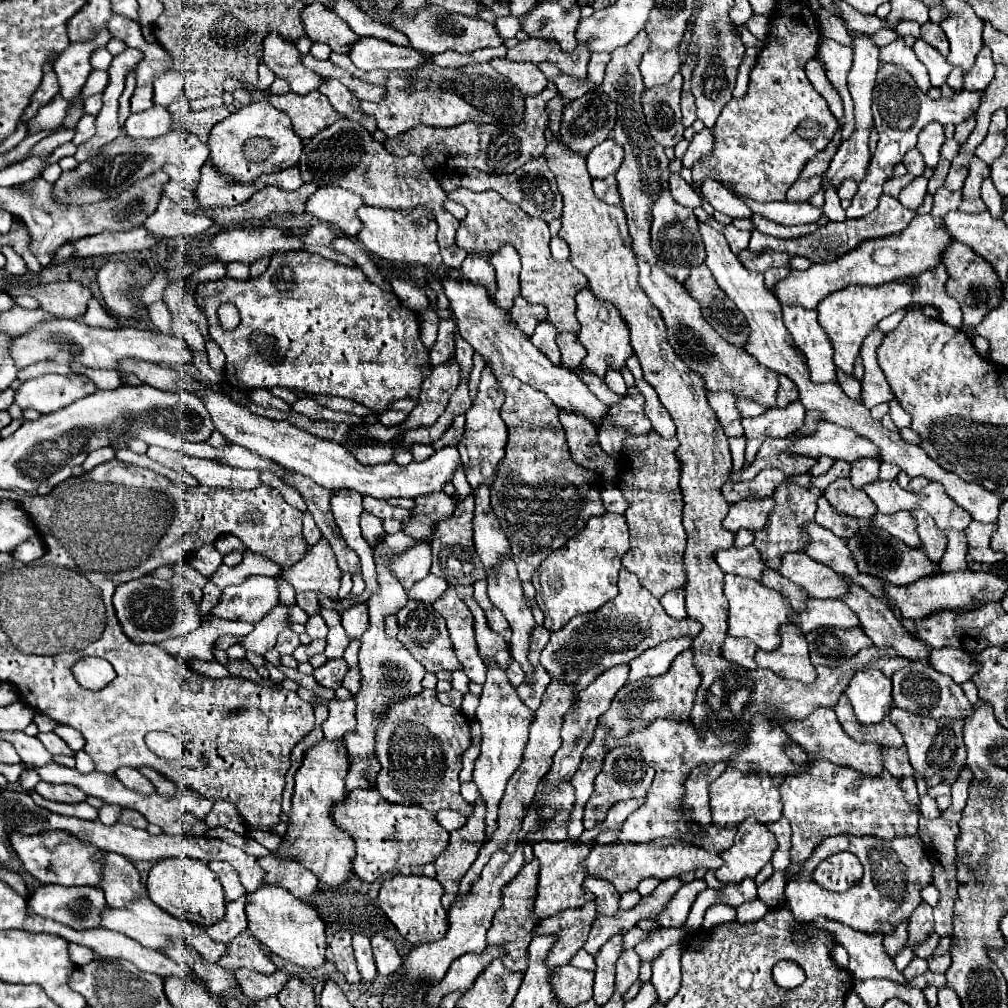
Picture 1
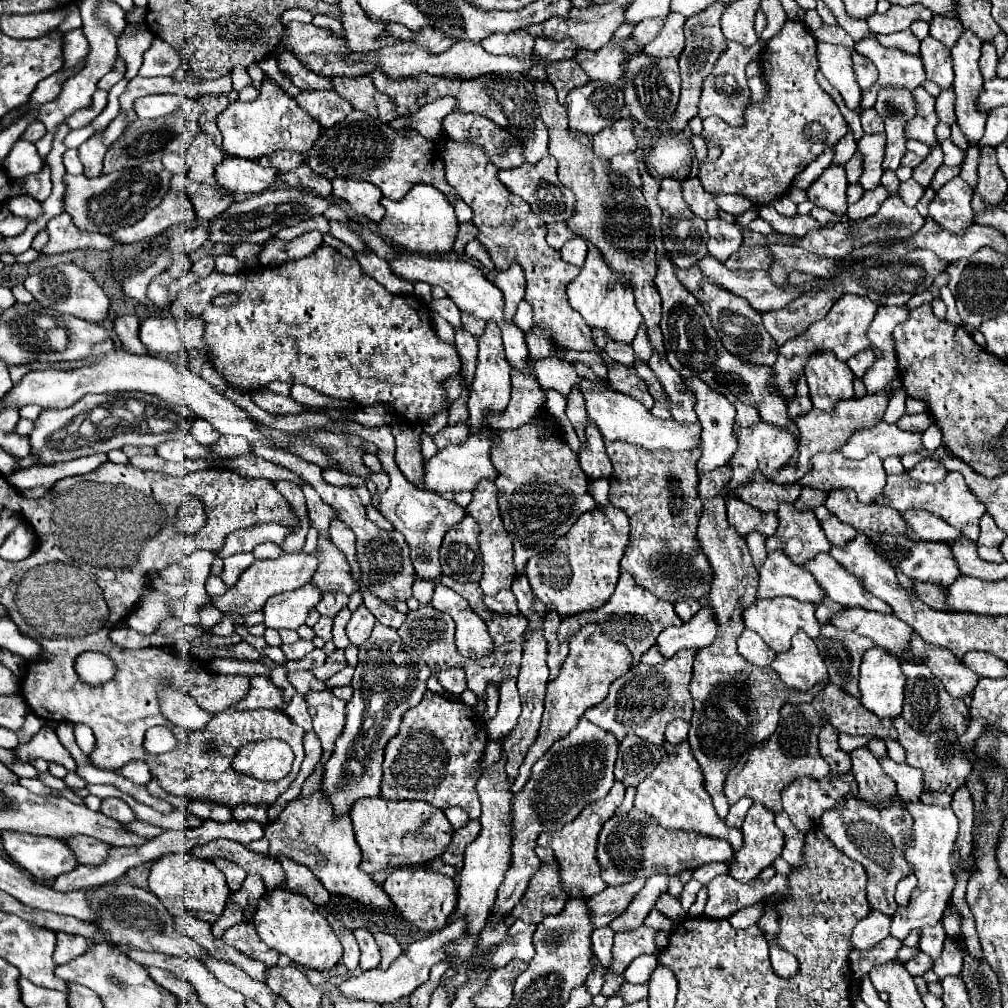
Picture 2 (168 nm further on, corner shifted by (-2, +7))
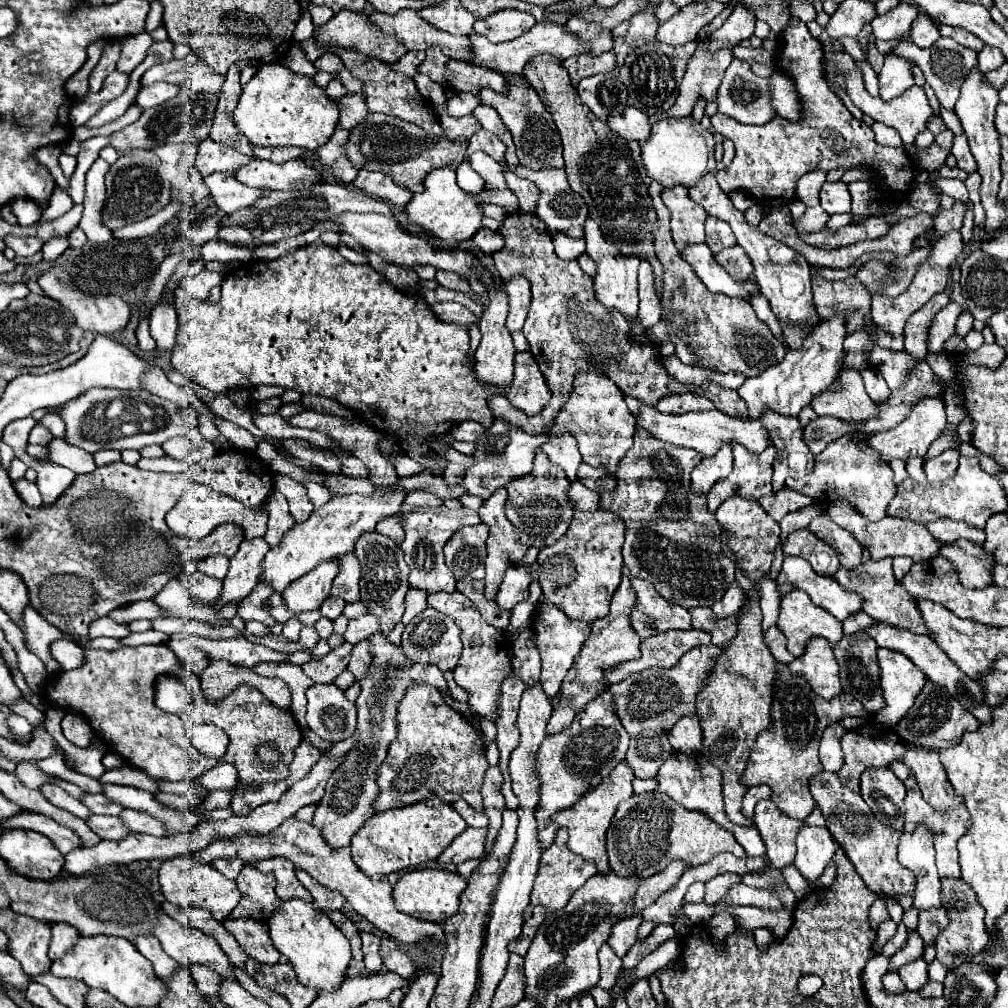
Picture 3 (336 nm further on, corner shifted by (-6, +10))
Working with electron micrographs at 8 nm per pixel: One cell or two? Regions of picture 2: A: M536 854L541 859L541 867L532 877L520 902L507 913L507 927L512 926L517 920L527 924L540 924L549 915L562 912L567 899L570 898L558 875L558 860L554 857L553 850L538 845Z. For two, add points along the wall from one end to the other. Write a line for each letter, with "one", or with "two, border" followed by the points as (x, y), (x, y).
A: one

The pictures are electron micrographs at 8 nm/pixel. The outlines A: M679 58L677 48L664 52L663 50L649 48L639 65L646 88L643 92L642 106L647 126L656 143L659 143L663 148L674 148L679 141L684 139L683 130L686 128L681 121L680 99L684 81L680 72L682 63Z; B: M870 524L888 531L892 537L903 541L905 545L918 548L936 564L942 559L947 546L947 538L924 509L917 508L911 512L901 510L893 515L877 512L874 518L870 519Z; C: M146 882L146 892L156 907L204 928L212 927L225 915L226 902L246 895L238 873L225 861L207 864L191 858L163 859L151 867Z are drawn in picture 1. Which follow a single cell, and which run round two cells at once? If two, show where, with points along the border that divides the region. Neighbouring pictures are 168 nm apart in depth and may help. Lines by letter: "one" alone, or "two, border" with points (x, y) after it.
A: two, border (679, 72), (665, 84), (646, 88)
B: two, border (910, 512), (918, 535), (918, 548)
C: two, border (208, 864), (218, 878), (226, 901)

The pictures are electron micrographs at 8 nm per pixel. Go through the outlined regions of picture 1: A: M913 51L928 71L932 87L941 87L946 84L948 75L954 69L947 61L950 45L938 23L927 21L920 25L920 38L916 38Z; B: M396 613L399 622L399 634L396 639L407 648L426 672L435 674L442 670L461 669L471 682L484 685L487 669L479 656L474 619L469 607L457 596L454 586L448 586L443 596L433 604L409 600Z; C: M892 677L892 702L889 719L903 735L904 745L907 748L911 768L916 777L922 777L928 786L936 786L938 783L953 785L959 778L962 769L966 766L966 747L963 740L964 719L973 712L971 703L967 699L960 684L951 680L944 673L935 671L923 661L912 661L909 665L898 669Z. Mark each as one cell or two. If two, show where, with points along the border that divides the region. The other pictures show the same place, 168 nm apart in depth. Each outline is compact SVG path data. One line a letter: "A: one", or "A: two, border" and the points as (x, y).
A: two, border (920, 38), (932, 45), (945, 58)
B: two, border (432, 604), (434, 610), (445, 621), (445, 628), (452, 642), (454, 654), (462, 669)
C: two, border (893, 706), (936, 719), (945, 716), (958, 717), (962, 721)

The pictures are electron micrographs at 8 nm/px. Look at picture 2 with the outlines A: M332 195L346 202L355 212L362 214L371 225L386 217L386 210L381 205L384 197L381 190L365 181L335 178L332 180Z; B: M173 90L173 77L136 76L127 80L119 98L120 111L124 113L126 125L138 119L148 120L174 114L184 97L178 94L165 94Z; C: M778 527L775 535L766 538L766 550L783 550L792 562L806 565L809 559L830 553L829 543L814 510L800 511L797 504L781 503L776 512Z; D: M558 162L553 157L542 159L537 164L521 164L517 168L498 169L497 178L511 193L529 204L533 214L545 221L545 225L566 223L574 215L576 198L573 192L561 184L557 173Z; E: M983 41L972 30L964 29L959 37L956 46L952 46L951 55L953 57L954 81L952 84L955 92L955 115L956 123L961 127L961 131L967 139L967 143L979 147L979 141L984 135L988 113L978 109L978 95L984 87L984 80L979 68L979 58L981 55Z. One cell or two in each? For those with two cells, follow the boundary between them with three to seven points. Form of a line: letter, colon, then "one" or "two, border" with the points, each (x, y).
A: one
B: two, border (164, 94), (153, 93), (139, 97), (133, 103), (134, 112), (138, 118)
C: one
D: one
E: one

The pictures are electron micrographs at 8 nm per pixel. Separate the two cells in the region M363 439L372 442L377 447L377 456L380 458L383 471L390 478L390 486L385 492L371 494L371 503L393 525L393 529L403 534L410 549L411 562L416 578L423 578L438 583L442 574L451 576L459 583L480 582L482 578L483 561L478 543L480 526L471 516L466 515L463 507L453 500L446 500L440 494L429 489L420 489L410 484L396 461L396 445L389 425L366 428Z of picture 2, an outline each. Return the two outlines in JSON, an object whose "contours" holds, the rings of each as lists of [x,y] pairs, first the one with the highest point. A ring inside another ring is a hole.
{"contours":[[[[389,425],[366,428],[363,439],[377,447],[383,471],[390,478],[390,486],[385,492],[371,494],[371,503],[393,525],[393,529],[403,534],[410,549],[411,562],[416,578],[438,583],[442,575],[440,549],[443,537],[462,518],[465,510],[453,500],[446,500],[429,489],[420,489],[410,484],[396,461],[396,445]]],[[[465,515],[443,537],[440,549],[442,574],[459,583],[480,582],[483,561],[478,543],[480,526],[471,516]]]]}

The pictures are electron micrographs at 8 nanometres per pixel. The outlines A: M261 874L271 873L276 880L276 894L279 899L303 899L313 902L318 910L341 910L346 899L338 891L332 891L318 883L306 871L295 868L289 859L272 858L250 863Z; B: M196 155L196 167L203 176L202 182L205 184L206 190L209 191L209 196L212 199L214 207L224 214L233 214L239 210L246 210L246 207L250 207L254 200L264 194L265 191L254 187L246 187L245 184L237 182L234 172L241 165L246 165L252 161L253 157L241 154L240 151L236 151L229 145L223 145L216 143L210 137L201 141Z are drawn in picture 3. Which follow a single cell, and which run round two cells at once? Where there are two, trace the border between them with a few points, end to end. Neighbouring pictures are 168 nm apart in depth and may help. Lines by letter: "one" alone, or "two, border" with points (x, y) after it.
A: two, border (296, 868), (294, 875), (313, 901)
B: two, border (233, 172), (231, 170), (224, 170), (212, 172), (203, 177)

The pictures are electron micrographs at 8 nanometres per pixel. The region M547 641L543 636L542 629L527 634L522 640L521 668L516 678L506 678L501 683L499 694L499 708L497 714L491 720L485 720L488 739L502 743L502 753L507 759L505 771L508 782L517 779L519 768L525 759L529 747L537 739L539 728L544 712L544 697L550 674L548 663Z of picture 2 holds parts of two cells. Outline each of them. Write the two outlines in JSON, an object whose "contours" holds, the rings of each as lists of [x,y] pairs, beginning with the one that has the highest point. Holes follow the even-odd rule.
{"contours":[[[[542,629],[532,631],[524,637],[522,640],[521,668],[518,676],[516,676],[516,686],[520,696],[522,712],[513,731],[507,734],[507,737],[501,742],[502,753],[505,755],[505,759],[507,759],[505,771],[507,772],[509,783],[517,779],[519,768],[525,759],[525,755],[529,747],[534,744],[539,733],[544,712],[544,697],[550,674],[547,656],[547,641],[545,641]]],[[[506,678],[500,683],[500,689],[496,690],[496,693],[499,694],[497,714],[491,720],[488,718],[485,720],[485,727],[488,739],[502,742],[517,725],[522,706],[516,686],[516,678]]]]}

